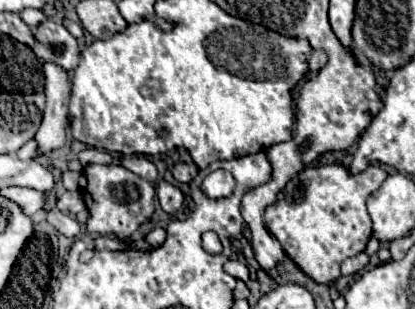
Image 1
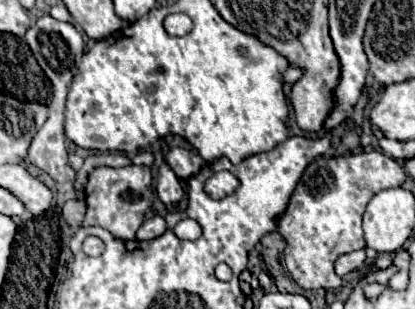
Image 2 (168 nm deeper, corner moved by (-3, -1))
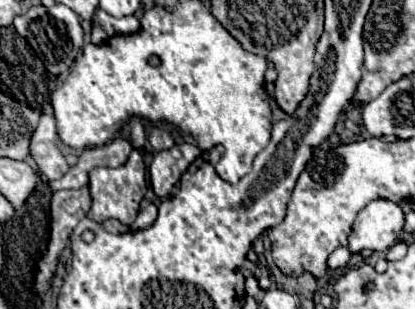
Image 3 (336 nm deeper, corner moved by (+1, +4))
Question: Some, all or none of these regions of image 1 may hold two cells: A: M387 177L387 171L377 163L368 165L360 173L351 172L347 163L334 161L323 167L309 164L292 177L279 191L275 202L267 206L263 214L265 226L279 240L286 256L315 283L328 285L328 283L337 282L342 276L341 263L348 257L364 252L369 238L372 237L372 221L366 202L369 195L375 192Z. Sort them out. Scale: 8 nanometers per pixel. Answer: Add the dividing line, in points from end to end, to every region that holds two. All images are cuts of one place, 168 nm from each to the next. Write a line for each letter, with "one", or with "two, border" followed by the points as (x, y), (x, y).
A: one

